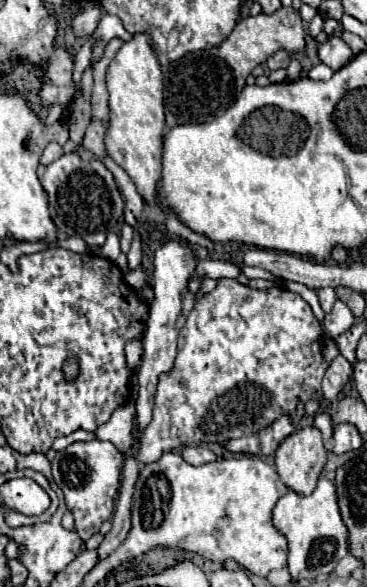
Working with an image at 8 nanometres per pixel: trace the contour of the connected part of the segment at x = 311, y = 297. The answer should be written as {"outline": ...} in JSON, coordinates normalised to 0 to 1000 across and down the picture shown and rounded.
{"outline":[[[782,479],[777,482],[777,489],[787,492],[787,496],[804,496],[804,499],[815,499],[842,520],[847,520],[847,526],[853,526],[853,533],[858,533],[858,540],[875,547],[875,554],[880,554],[880,530],[875,530],[875,520],[869,520],[869,509],[864,509],[864,499],[853,496],[853,492],[837,492],[831,486],[815,486],[815,482],[798,482],[798,479]]]}

